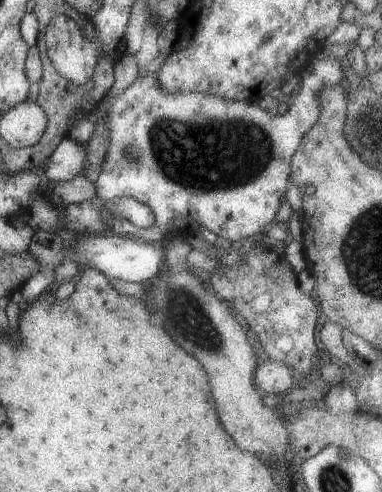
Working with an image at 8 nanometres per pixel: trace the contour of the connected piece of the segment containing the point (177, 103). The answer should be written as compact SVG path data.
M330 56L329 60L324 60L322 57L315 57L307 68L304 68L304 72L301 74L300 89L296 90L290 98L292 98L292 104L290 108L282 115L271 115L267 110L262 109L258 103L251 101L236 101L225 100L210 94L194 93L194 92L167 92L163 91L154 74L146 76L138 76L138 79L133 84L130 84L129 88L126 88L125 92L120 92L118 96L104 96L102 102L90 112L90 114L76 114L74 116L74 122L70 126L70 133L68 138L72 138L74 142L78 144L88 144L90 136L94 134L96 130L96 122L102 118L102 116L108 116L108 128L110 128L110 142L108 142L108 149L106 150L105 160L102 164L102 173L98 176L94 186L96 188L97 197L102 198L104 202L110 202L110 200L118 199L134 199L138 203L146 205L151 212L155 215L154 224L146 229L138 229L138 226L130 223L130 220L123 220L120 216L113 218L113 225L110 229L111 233L115 235L121 235L124 237L130 237L133 239L139 239L143 242L159 242L165 241L170 232L176 232L176 230L184 230L188 228L188 234L194 234L196 230L200 230L198 226L204 226L208 230L214 232L217 236L220 236L224 241L229 244L230 242L236 246L236 244L243 238L253 240L256 235L263 234L275 225L276 214L282 205L280 199L283 194L288 191L290 186L291 176L291 164L294 154L298 151L298 146L302 142L302 136L308 132L309 128L312 128L320 116L320 92L328 86L336 86L342 81L344 69L340 65L340 60Z

